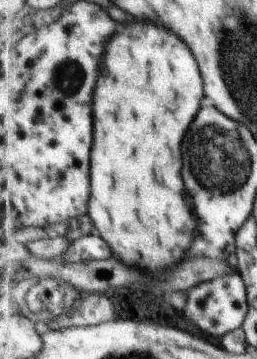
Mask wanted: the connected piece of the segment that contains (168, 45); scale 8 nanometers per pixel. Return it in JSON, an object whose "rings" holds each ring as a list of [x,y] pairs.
{"rings":[[[136,20],[120,28],[108,42],[96,88],[96,138],[91,155],[93,196],[89,216],[95,221],[98,234],[130,266],[166,270],[176,266],[194,242],[198,222],[182,176],[182,142],[202,108],[204,96],[200,64],[190,46],[172,28]]]}

